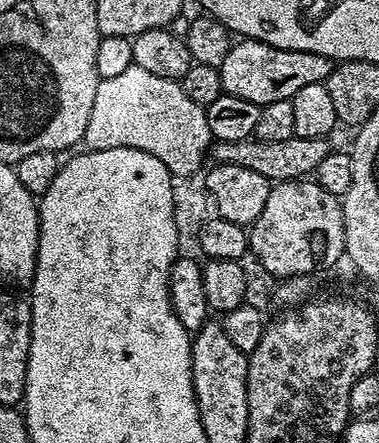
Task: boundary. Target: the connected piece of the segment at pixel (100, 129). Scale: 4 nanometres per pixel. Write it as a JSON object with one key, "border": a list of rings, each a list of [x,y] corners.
{"border":[[[132,63],[129,68],[116,77],[101,79],[98,83],[96,98],[93,99],[92,114],[86,127],[82,142],[88,150],[137,149],[143,150],[165,164],[172,176],[190,177],[200,172],[199,167],[206,162],[213,144],[209,131],[206,108],[193,102],[186,95],[179,81],[152,75],[143,67]]]}

